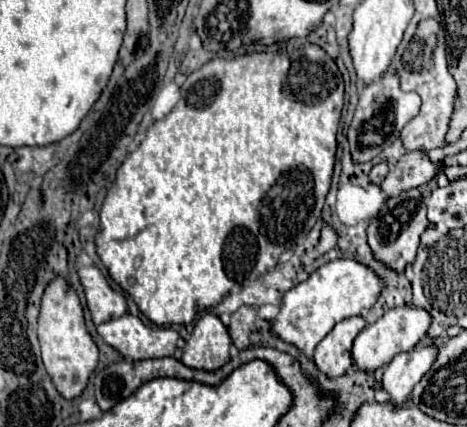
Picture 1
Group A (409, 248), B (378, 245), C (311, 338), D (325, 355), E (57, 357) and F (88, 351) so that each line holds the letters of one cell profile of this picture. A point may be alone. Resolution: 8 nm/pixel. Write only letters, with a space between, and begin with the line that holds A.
A B
C
D
E F

